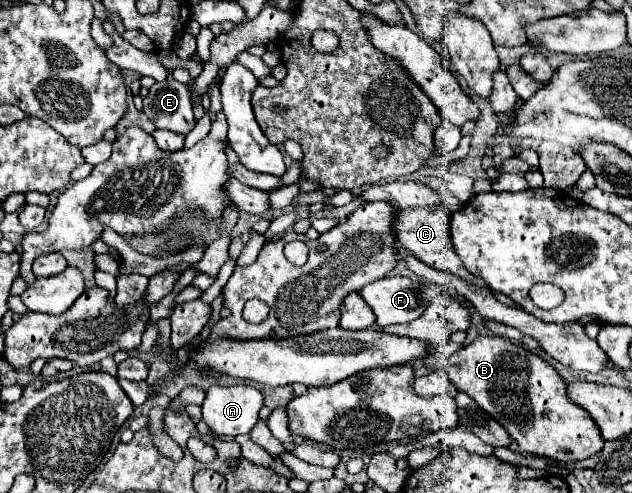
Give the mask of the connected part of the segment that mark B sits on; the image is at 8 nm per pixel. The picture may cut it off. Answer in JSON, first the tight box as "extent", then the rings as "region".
{"extent":[445,336,605,464],"region":[[[483,336],[445,360],[453,386],[471,396],[515,440],[519,452],[569,464],[597,456],[605,440],[589,412],[567,396],[567,382],[541,356],[511,340]]]}

